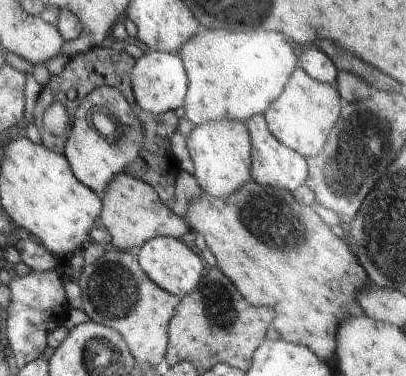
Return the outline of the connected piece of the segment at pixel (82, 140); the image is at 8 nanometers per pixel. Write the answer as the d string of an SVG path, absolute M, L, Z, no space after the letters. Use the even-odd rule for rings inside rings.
M103 85L102 87L93 89L85 96L77 107L75 120L73 120L73 128L68 129L68 136L65 137L64 145L59 147L66 156L75 178L79 179L79 182L82 182L100 196L106 191L110 180L116 174L124 172L127 164L137 158L143 144L142 123L139 120L137 120L137 130L131 128L129 139L123 140L123 148L129 150L131 154L127 154L125 150L121 150L115 142L105 140L105 137L96 128L93 128L93 124L87 122L87 112L91 112L93 104L109 104L111 90L113 90L111 86Z

